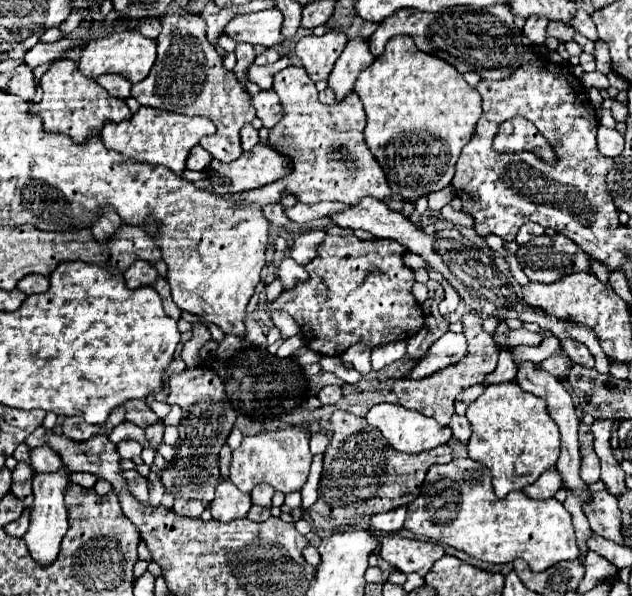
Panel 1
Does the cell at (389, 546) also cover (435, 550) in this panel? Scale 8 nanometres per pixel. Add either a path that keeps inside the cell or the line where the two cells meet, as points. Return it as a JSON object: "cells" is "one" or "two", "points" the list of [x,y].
{"cells":"one","points":[[413,551]]}

